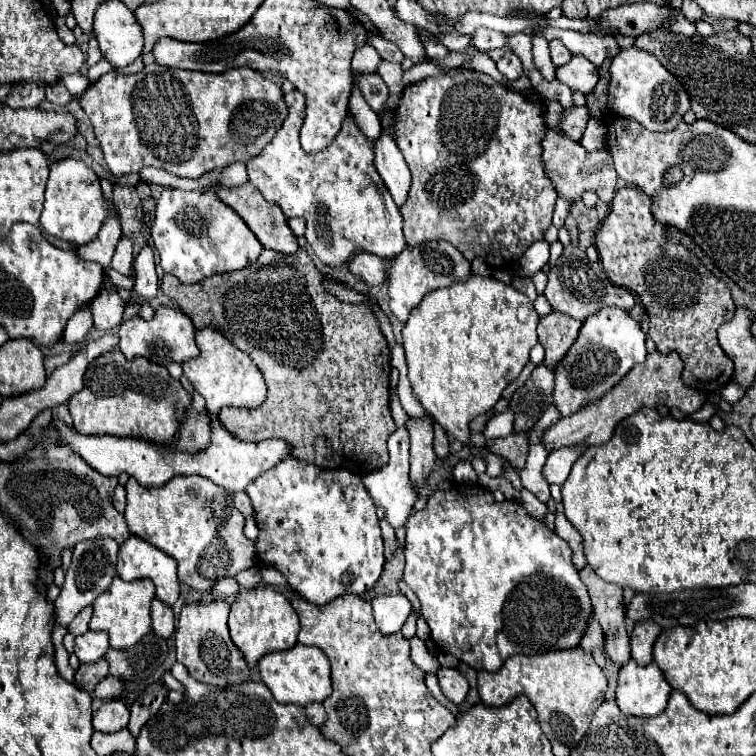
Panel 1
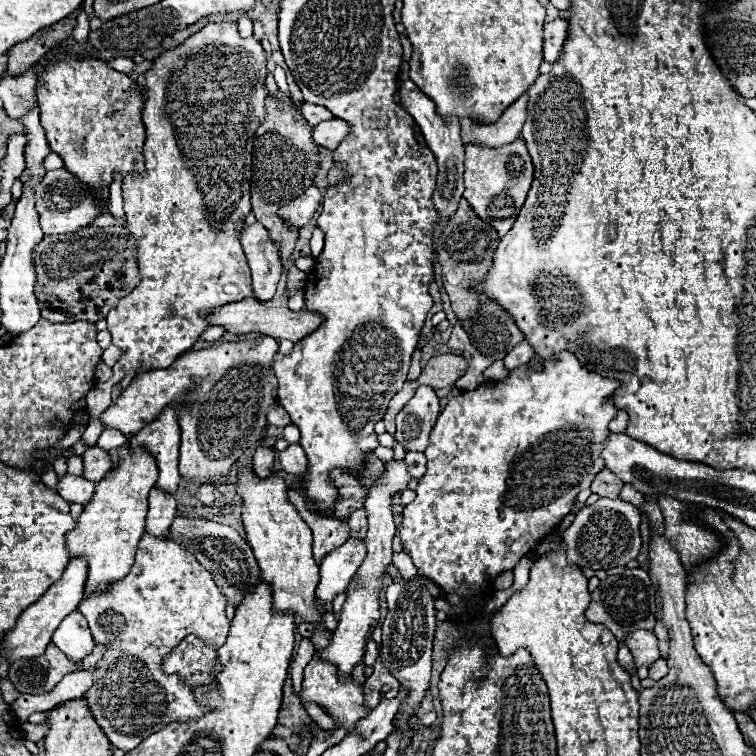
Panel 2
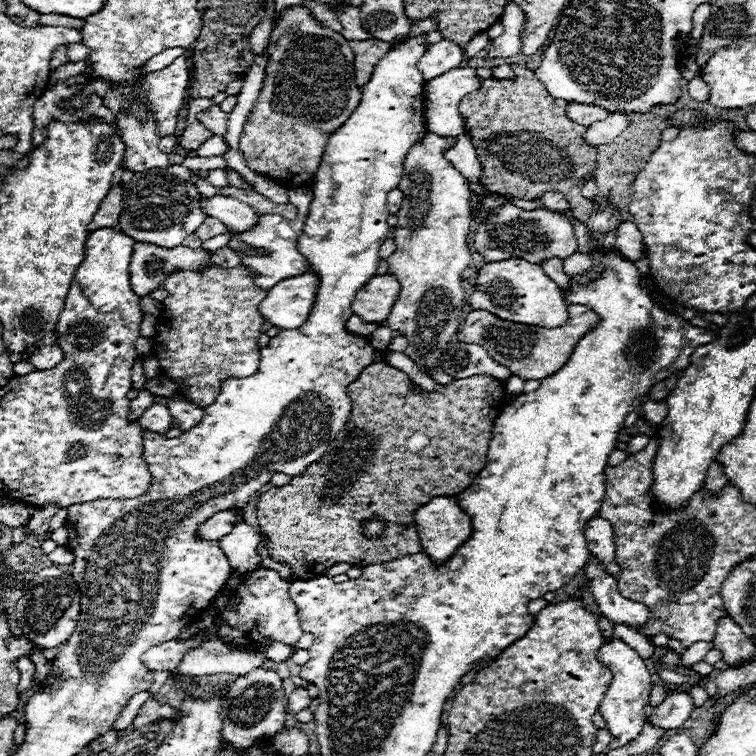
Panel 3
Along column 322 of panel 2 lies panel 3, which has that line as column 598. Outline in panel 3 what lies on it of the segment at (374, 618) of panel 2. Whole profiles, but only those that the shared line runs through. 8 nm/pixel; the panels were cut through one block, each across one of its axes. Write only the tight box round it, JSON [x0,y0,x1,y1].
[596,640,653,748]

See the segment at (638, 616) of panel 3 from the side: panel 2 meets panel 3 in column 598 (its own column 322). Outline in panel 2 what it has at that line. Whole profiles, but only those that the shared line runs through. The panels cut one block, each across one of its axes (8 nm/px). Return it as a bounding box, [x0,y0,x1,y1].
[316,538,366,612]

